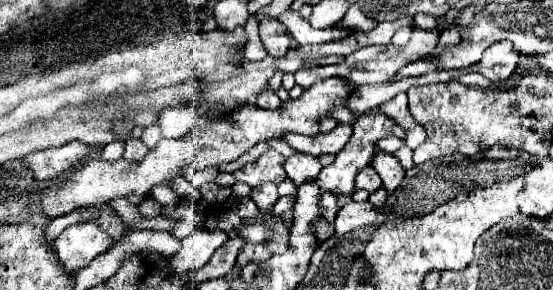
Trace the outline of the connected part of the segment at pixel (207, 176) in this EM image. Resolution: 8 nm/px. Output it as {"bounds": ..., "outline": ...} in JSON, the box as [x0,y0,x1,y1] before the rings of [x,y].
{"bounds":[184,168,218,186],"outline":[[[206,168],[206,170],[184,170],[184,176],[192,186],[200,186],[204,182],[212,182],[218,174],[218,168]]]}

